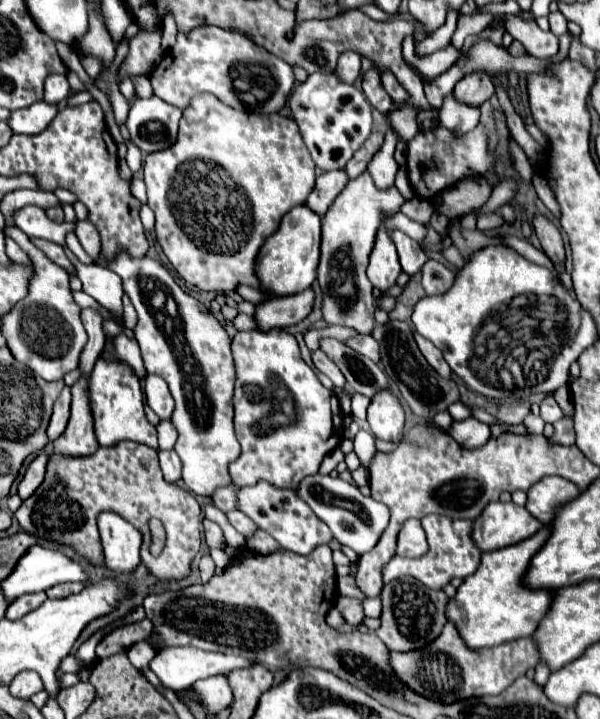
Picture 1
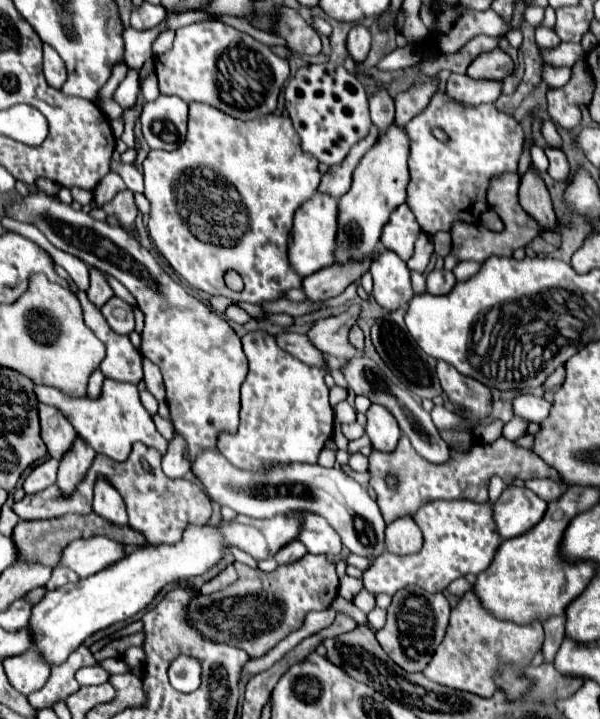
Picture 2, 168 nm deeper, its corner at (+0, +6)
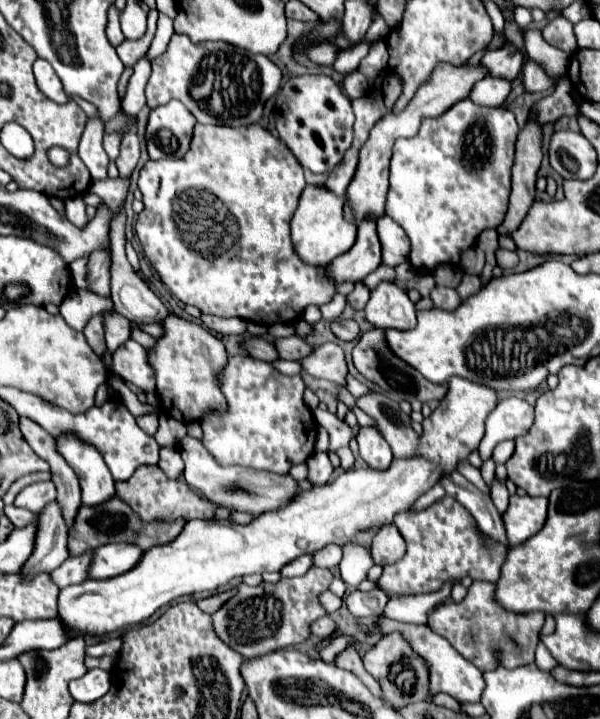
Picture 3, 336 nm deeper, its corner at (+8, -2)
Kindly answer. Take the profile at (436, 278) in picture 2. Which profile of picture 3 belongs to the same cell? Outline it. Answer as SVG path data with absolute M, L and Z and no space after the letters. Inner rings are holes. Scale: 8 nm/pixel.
M435 286L431 290L431 300L435 302L435 308L445 310L445 312L453 312L461 304L461 298L459 298L457 290L455 288L445 288L445 286Z

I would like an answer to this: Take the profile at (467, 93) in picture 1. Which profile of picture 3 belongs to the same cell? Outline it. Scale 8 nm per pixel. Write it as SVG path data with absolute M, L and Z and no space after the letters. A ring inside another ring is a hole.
M505 44L497 50L485 52L481 64L487 66L493 76L515 80L523 68L523 52L513 44Z

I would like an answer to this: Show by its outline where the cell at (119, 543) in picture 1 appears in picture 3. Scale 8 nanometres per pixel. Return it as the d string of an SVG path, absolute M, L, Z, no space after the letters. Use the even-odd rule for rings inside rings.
M61 434L55 438L55 450L75 470L81 484L83 504L103 504L115 494L115 480L93 444L75 434Z

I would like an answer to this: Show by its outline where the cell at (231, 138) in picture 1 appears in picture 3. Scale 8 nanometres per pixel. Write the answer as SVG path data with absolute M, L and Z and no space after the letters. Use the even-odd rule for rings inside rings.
M197 124L195 132L193 132L193 140L191 140L191 148L187 152L185 158L181 160L149 160L141 172L139 172L139 190L143 194L143 212L137 216L137 224L135 224L135 232L137 238L143 246L143 252L147 256L147 260L151 262L151 266L157 270L161 282L185 304L197 306L203 314L213 314L219 318L243 318L243 320L251 320L255 324L263 324L263 326L271 326L275 322L287 322L287 324L295 324L301 316L303 310L309 304L327 304L331 302L331 298L335 296L337 288L327 272L325 266L311 266L305 264L291 242L289 236L289 222L293 218L293 212L297 208L299 202L299 194L305 188L305 176L303 176L303 168L301 164L295 160L295 156L291 154L291 150L273 134L269 134L265 128L261 128L259 124L251 124L251 126L243 126L243 128L231 128L231 126L203 126Z

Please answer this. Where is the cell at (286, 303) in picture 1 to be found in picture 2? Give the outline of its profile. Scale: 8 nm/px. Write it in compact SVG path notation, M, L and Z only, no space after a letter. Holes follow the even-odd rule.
M367 258L361 264L333 264L327 266L307 278L303 278L303 292L307 296L307 302L327 302L329 298L341 294L351 282L359 280L363 272L369 270L371 258Z

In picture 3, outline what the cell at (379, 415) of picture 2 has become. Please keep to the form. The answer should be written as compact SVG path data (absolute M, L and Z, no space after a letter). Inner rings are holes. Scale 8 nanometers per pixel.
M361 428L357 434L359 456L373 470L387 470L393 462L393 452L377 428Z

